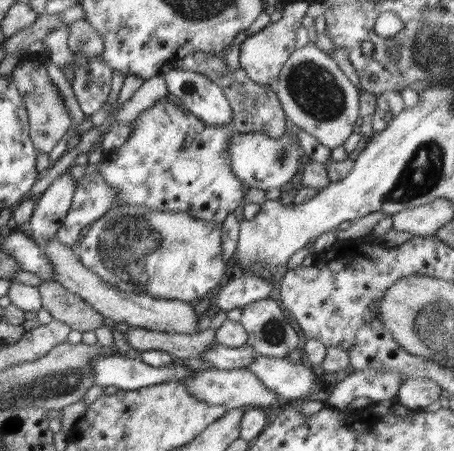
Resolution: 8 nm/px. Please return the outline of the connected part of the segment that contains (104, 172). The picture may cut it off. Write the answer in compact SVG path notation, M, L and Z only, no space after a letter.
M166 96L153 107L140 113L130 126L129 140L117 150L105 152L95 166L101 177L118 191L118 199L113 208L145 206L157 211L184 211L197 219L222 224L227 215L233 213L243 201L249 187L237 179L228 158L229 143L237 133L231 123L227 126L209 126L186 107L179 108L173 102L169 102Z

